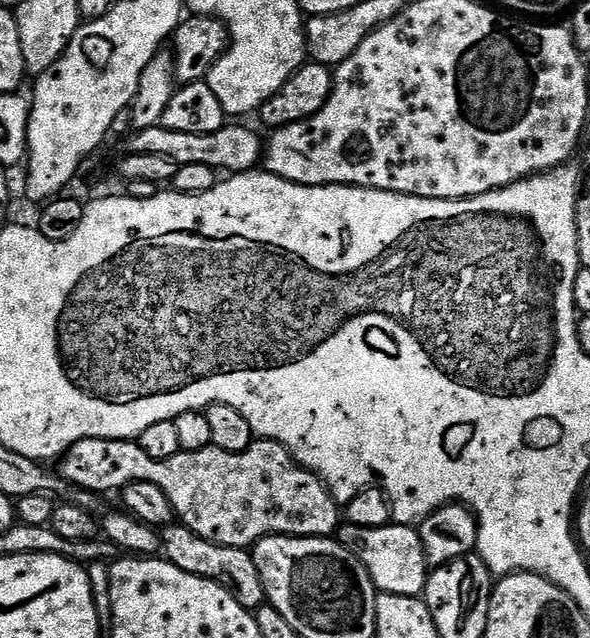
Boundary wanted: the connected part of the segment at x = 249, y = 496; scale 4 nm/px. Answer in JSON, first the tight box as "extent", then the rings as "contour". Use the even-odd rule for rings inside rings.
{"extent":[58,438,342,548],"contour":[[[87,438],[78,440],[59,459],[58,473],[65,482],[83,490],[92,490],[101,496],[107,490],[123,491],[132,482],[158,484],[170,500],[172,513],[186,527],[202,540],[222,544],[230,548],[251,548],[258,540],[271,534],[293,534],[295,538],[323,538],[332,536],[342,525],[341,507],[328,492],[323,480],[292,458],[292,453],[277,442],[253,441],[242,452],[226,452],[211,445],[193,454],[183,452],[166,460],[154,460],[142,452],[139,441],[122,438]]]}

